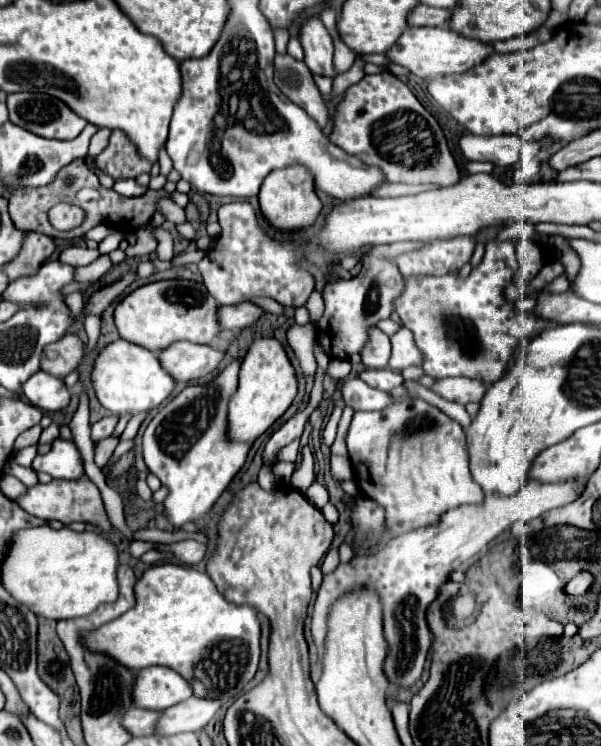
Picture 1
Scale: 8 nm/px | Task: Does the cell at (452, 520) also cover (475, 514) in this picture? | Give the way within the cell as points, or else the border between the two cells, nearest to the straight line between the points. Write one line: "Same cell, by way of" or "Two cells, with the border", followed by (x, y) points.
Same cell, by way of (466, 522)

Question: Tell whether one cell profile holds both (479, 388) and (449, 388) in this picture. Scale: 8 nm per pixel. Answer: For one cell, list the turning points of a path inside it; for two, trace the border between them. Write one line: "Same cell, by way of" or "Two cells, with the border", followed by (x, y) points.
Same cell, by way of (464, 388)

